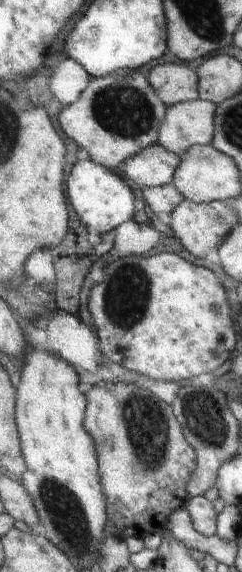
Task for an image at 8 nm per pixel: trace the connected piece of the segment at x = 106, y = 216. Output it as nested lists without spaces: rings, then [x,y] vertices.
[[[92,159],[76,161],[70,168],[69,197],[71,205],[86,228],[94,228],[100,234],[114,230],[123,222],[133,220],[134,196],[130,186],[114,172],[114,169],[103,167]]]

